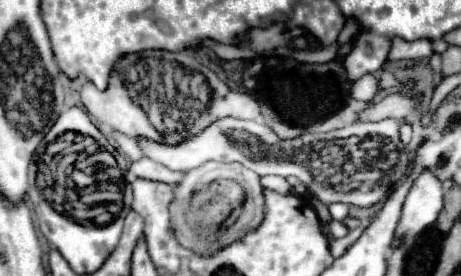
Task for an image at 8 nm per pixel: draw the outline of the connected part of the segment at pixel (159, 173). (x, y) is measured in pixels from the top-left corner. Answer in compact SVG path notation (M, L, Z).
M139 159L129 167L129 173L133 177L143 177L149 181L161 181L161 183L179 183L183 179L185 173L175 173L171 169L167 169L165 165L159 165L151 159Z

